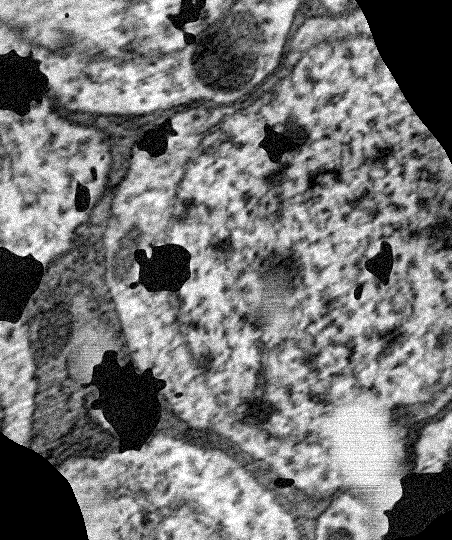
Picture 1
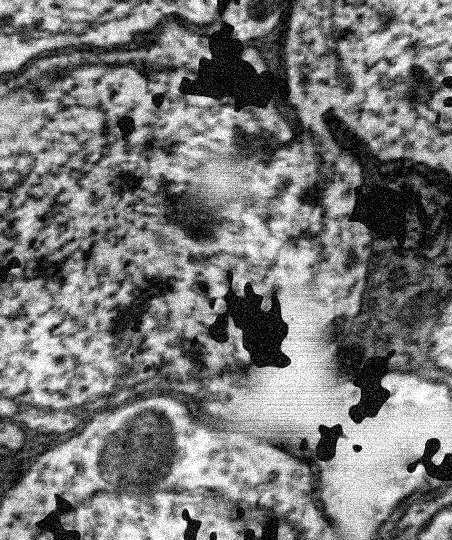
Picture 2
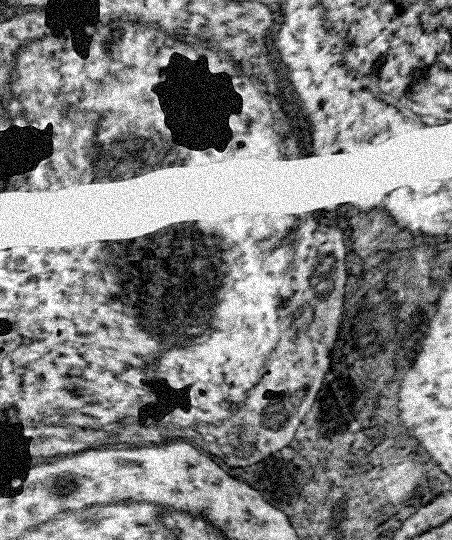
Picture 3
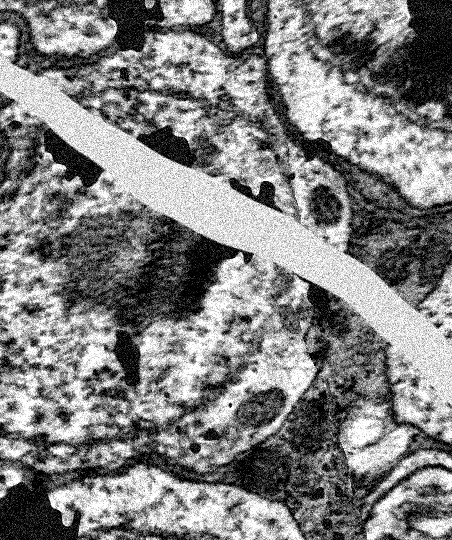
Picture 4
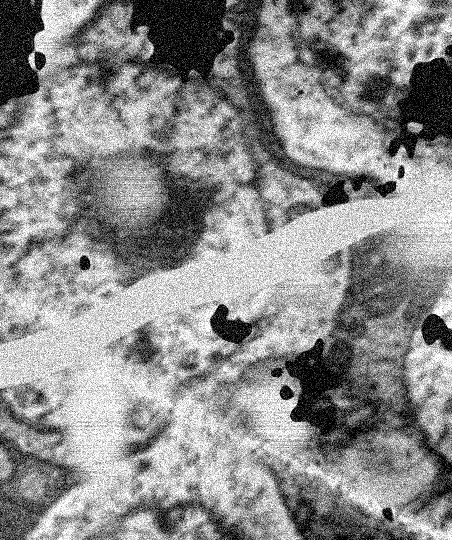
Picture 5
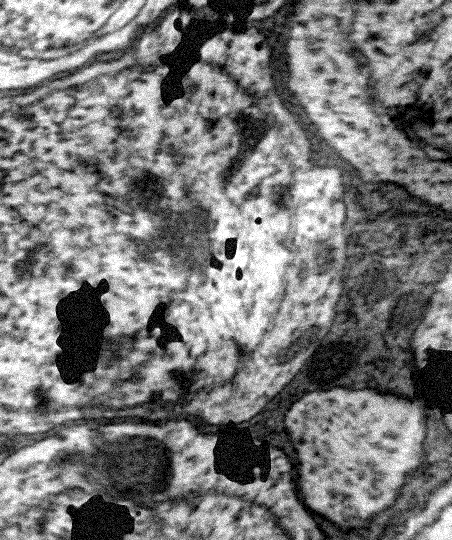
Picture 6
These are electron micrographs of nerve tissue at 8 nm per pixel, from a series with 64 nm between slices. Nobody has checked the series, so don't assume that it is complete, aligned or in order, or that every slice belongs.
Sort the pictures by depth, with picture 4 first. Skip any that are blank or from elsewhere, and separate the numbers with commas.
4, 5, 3, 6, 2, 1

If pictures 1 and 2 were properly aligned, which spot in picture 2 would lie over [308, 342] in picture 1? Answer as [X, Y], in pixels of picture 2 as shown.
[167, 163]

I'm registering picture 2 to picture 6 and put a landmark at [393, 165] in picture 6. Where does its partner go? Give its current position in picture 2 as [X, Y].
[407, 149]

